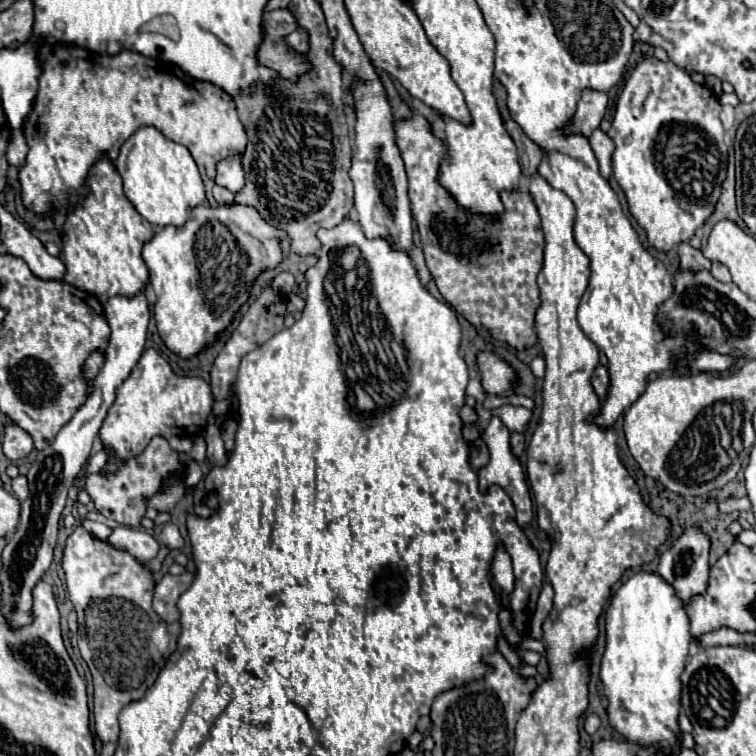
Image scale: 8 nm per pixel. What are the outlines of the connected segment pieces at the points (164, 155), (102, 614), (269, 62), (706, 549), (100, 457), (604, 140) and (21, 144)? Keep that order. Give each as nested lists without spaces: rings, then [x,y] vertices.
[[[144,126],[134,132],[122,144],[114,166],[122,176],[126,198],[152,226],[182,226],[188,220],[192,206],[206,200],[198,166],[188,148],[168,140],[154,126]]]
[[[76,526],[66,538],[62,570],[66,576],[68,598],[78,614],[78,648],[92,672],[94,730],[102,744],[116,742],[120,710],[144,696],[146,688],[156,680],[158,670],[164,666],[166,656],[172,652],[172,644],[160,654],[152,654],[150,650],[150,632],[160,624],[160,618],[152,610],[152,574],[128,552],[98,540],[86,532],[84,526]]]
[[[272,10],[262,16],[264,38],[256,52],[258,64],[276,70],[282,78],[296,82],[296,78],[312,68],[312,64],[298,52],[290,52],[284,36],[296,30],[296,20],[288,10]]]
[[[686,528],[684,534],[672,542],[672,546],[660,556],[658,574],[676,590],[676,596],[688,604],[690,598],[696,594],[704,594],[708,586],[708,554],[710,554],[710,540],[708,536],[698,528]]]
[[[103,448],[101,451],[91,456],[88,460],[86,475],[83,477],[83,481],[88,475],[100,472],[102,467],[106,464],[107,458],[110,454],[112,454],[110,450]]]
[[[598,128],[598,130],[594,130],[592,136],[590,136],[590,146],[592,146],[592,150],[594,150],[596,158],[598,158],[600,174],[602,174],[604,178],[610,178],[610,174],[612,174],[612,152],[614,152],[614,142],[612,142],[612,138]]]
[[[14,130],[12,132],[12,140],[8,144],[8,150],[6,150],[8,164],[20,168],[24,164],[24,160],[26,160],[26,152],[28,152],[28,144],[26,144],[24,132],[22,130]]]

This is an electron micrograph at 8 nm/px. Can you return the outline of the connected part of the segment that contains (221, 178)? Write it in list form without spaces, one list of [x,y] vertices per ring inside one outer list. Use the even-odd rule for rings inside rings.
[[[240,154],[238,156],[232,156],[228,160],[220,160],[218,164],[218,176],[216,176],[216,184],[218,186],[224,186],[228,188],[230,192],[238,192],[246,178],[244,178],[244,170],[242,170],[242,164],[240,164]]]

